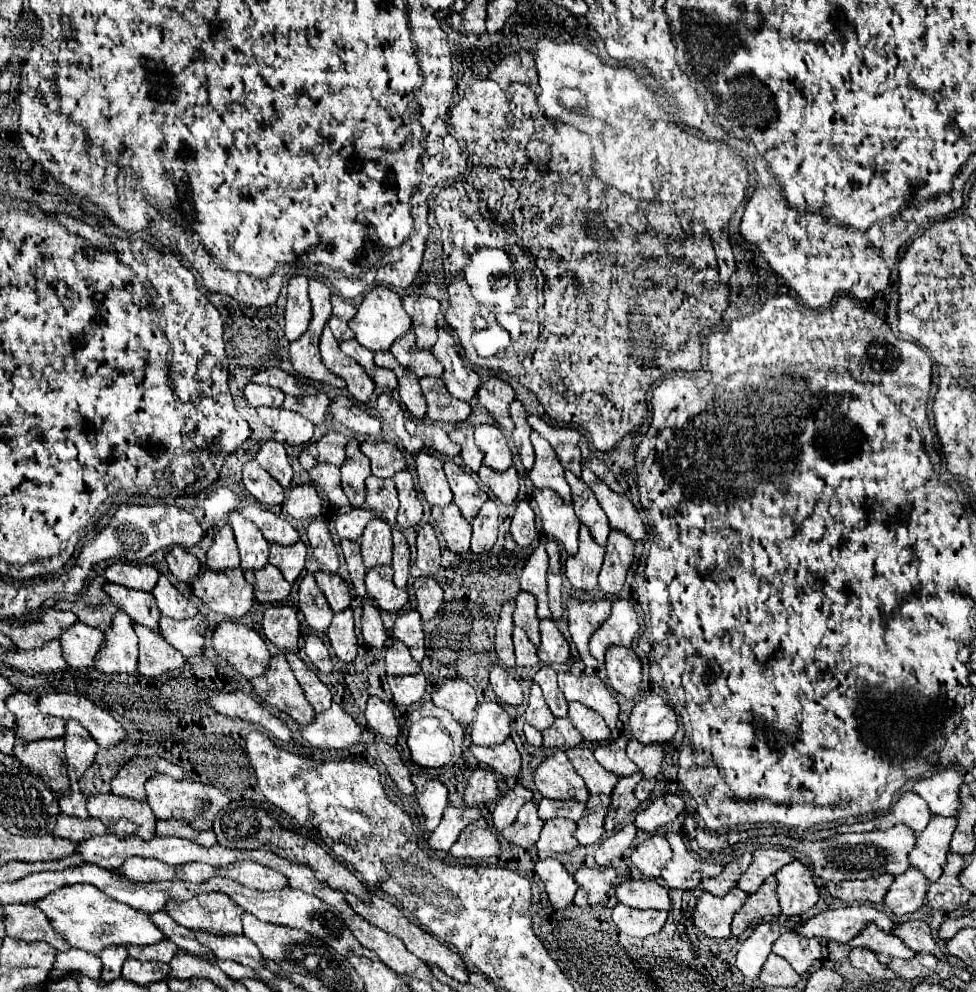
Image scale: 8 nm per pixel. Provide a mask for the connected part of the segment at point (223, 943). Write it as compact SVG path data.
M192 931L198 943L204 943L218 959L232 959L240 965L258 969L262 955L258 947L244 935L208 935L208 931Z

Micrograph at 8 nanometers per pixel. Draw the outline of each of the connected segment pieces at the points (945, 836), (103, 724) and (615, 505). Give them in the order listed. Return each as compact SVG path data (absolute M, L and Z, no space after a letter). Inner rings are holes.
M934 815L928 827L918 835L916 847L910 851L910 865L918 867L930 881L936 881L942 875L948 843L956 829L954 817L938 817Z
M44 693L36 701L36 707L44 715L76 719L82 727L88 729L88 733L100 747L116 745L126 737L124 727L84 695Z
M582 467L582 481L594 491L600 507L608 515L612 529L622 529L634 541L646 537L644 521L639 517L636 507L625 495L618 495L612 489L608 489L596 475L592 475L592 471L588 471L588 467Z

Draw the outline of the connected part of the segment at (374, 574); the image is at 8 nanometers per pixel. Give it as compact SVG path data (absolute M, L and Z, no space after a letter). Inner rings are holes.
M390 565L372 567L366 573L366 589L368 589L368 597L374 599L376 605L384 611L400 611L408 603L408 593L404 589L394 587L392 583Z

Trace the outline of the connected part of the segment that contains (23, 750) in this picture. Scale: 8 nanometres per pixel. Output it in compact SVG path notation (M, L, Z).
M42 739L40 743L22 743L16 741L14 755L16 759L40 777L54 795L64 795L68 791L68 771L64 759L64 739Z

